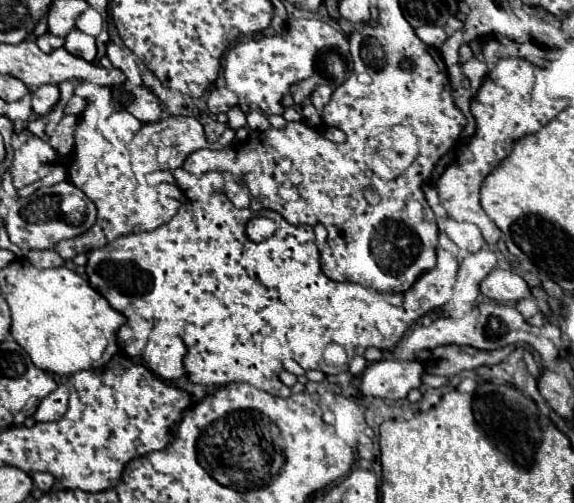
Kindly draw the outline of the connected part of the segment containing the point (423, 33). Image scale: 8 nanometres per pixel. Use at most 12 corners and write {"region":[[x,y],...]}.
{"region":[[432,24],[416,28],[424,44],[442,46],[448,38],[444,28]]}

